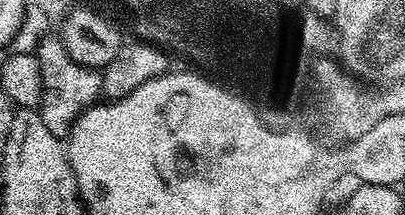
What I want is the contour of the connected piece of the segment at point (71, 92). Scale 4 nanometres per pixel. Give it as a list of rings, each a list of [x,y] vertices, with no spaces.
[[[54,33],[46,34],[39,41],[36,54],[40,61],[40,75],[44,81],[42,104],[36,109],[38,116],[57,139],[65,140],[75,121],[89,107],[99,102],[102,95],[101,70],[97,67],[85,67],[74,61],[68,55],[68,49],[64,49],[61,38]]]

